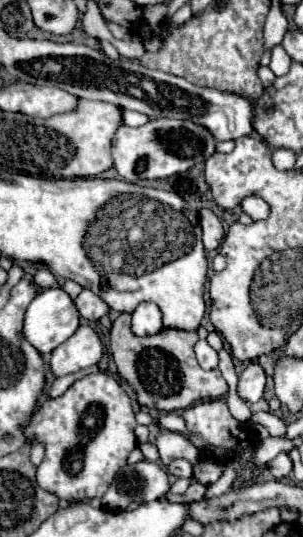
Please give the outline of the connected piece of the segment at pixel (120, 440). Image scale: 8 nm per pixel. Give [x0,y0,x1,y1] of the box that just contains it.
[27,372,137,502]

